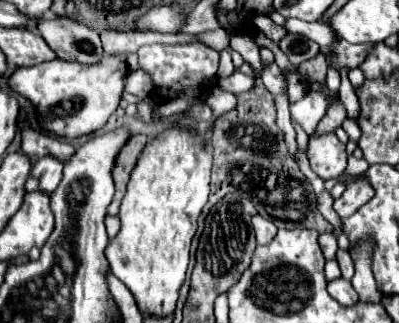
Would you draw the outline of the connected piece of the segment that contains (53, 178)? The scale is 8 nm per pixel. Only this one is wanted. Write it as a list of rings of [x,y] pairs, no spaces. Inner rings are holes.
[[[52,154],[42,156],[34,164],[34,170],[32,170],[32,176],[36,176],[40,180],[40,190],[54,192],[62,180],[62,168],[64,168],[64,162],[58,160],[56,156],[52,156]]]

